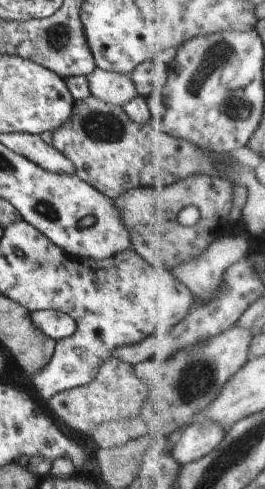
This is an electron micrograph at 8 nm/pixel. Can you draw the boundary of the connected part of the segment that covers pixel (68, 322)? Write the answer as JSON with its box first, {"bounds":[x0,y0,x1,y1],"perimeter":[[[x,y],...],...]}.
{"bounds":[29,310,76,341],"perimeter":[[[32,310],[29,318],[38,331],[56,341],[68,338],[76,329],[76,321],[60,310]]]}

